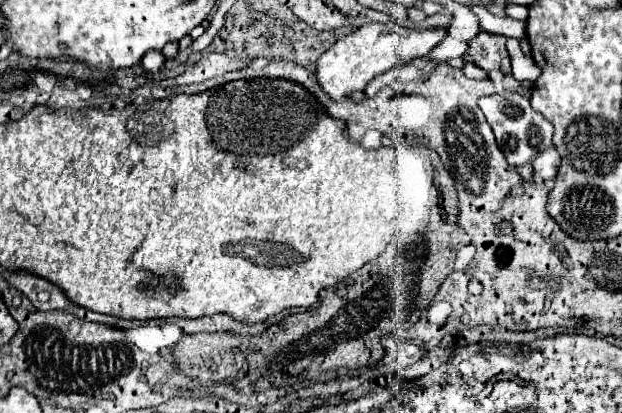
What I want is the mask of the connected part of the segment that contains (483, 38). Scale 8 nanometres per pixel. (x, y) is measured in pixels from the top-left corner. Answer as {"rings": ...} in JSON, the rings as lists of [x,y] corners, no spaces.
{"rings":[[[479,31],[479,35],[469,41],[469,49],[467,49],[469,61],[485,71],[497,69],[505,75],[511,73],[511,63],[507,57],[505,41],[507,41],[507,37],[503,37],[503,35]]]}

